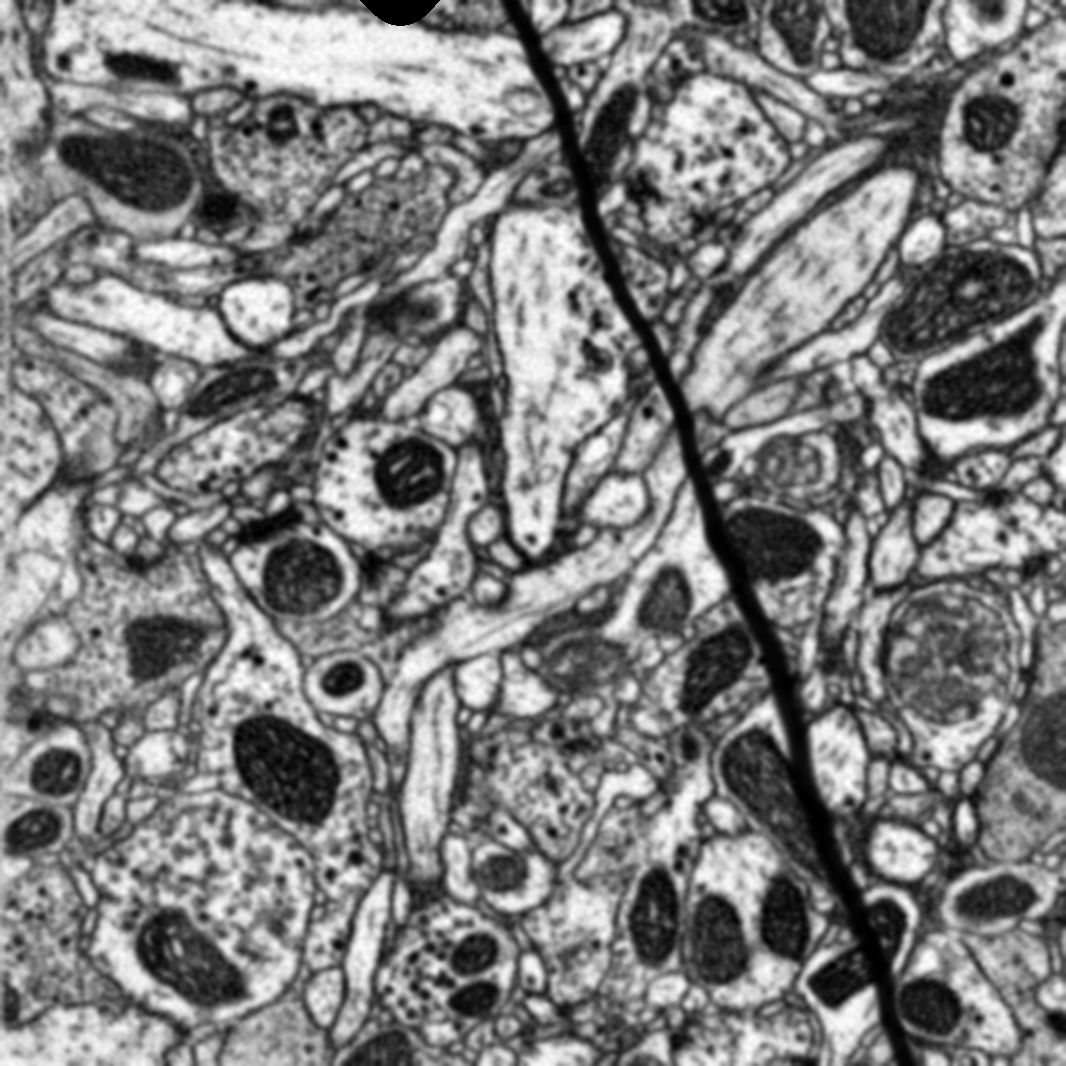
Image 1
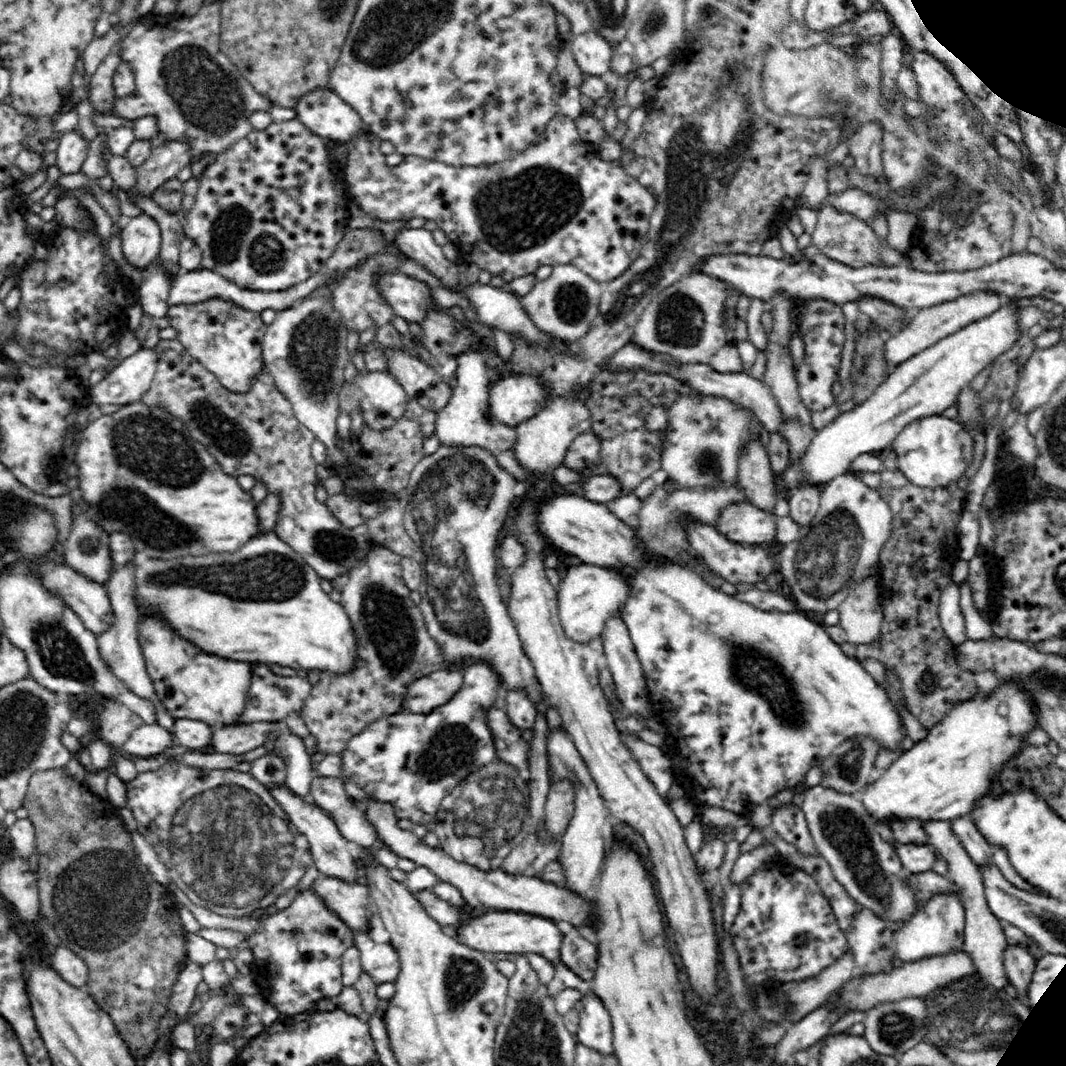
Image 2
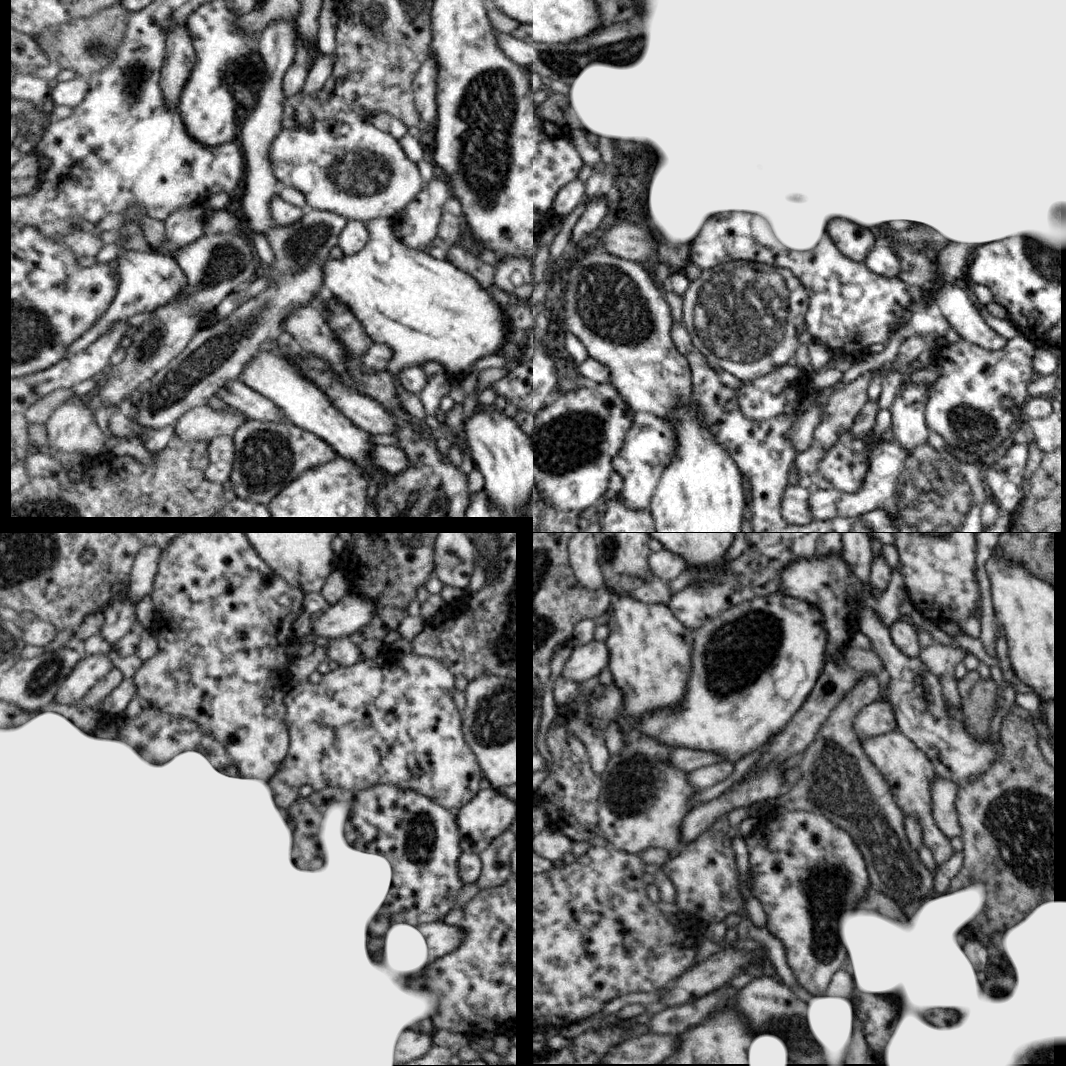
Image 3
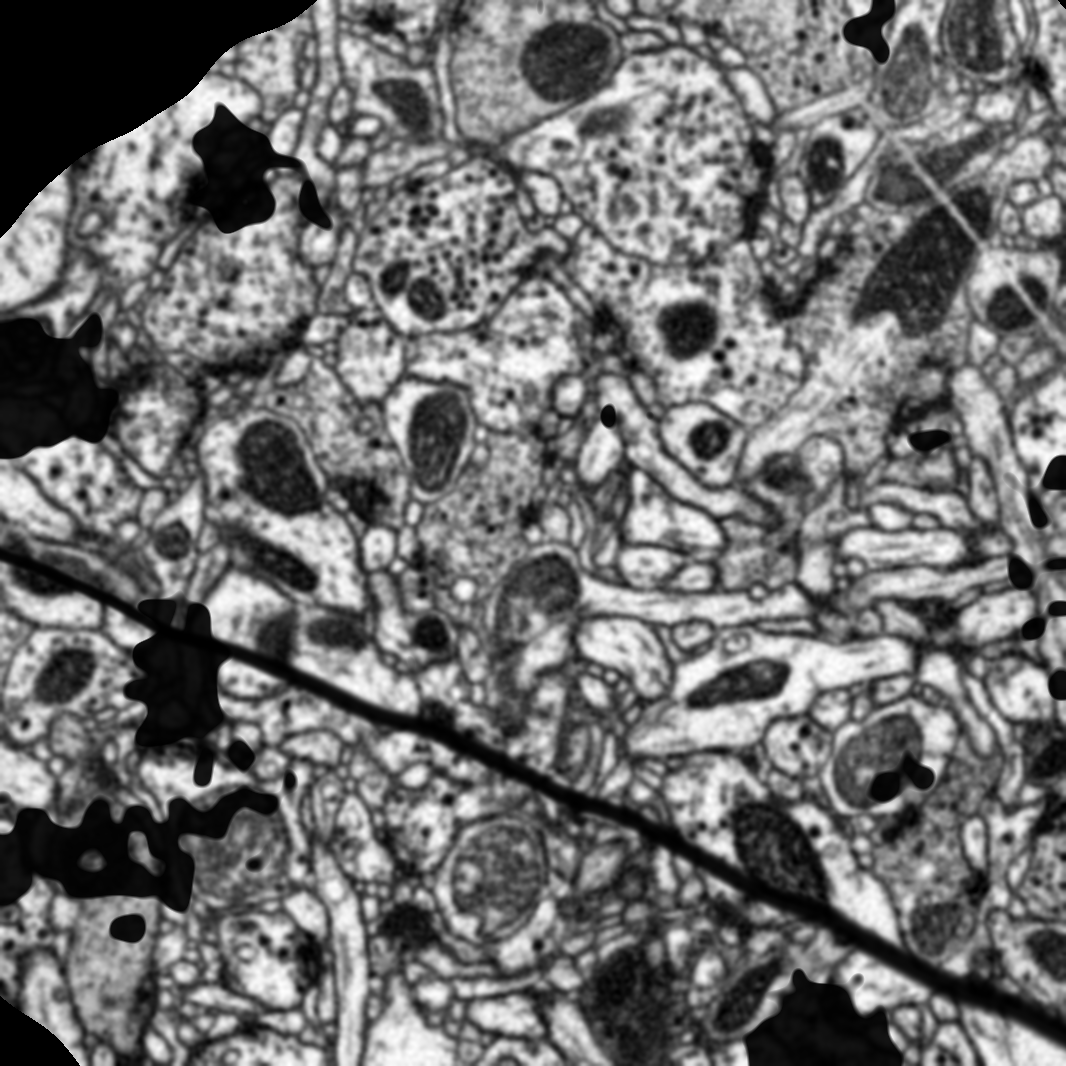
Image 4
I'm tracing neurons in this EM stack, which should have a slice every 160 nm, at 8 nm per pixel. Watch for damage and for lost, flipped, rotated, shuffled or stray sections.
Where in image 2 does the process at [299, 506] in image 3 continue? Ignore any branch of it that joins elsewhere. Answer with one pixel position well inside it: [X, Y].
[563, 306]

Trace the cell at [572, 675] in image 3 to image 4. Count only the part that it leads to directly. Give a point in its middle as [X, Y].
[376, 548]

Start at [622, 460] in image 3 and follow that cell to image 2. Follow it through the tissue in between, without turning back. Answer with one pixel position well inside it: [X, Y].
[394, 647]

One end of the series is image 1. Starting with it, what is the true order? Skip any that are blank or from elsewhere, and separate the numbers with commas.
1, 2, 4, 3

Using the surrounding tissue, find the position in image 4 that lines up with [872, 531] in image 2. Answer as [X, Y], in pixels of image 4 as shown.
[929, 742]

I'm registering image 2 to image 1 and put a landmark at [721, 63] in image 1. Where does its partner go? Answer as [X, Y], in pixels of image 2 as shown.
[857, 988]

